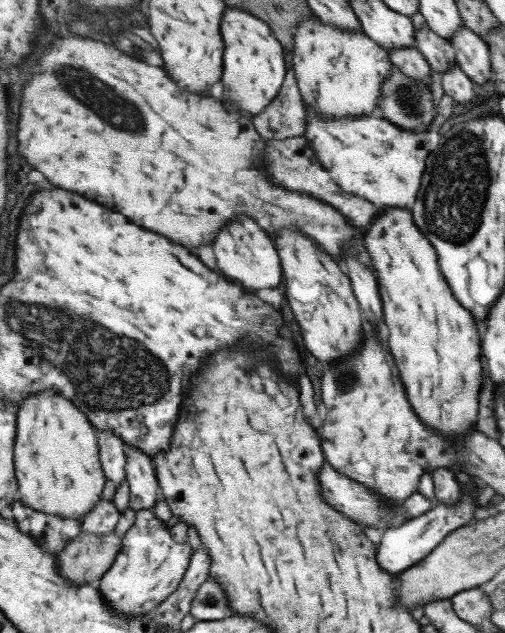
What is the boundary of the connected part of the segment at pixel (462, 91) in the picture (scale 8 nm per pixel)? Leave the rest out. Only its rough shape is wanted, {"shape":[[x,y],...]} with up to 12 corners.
{"shape":[[455,63],[442,73],[444,93],[466,108],[477,94],[473,79]]}

